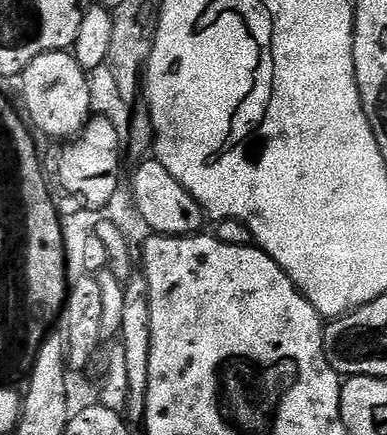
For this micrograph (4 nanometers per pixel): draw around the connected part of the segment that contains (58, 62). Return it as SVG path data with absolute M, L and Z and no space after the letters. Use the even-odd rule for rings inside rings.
M51 51L42 53L42 57L34 57L34 61L30 61L18 76L20 99L28 110L31 126L52 139L68 141L79 135L90 118L88 110L92 107L92 87L88 79L75 54L68 51Z

